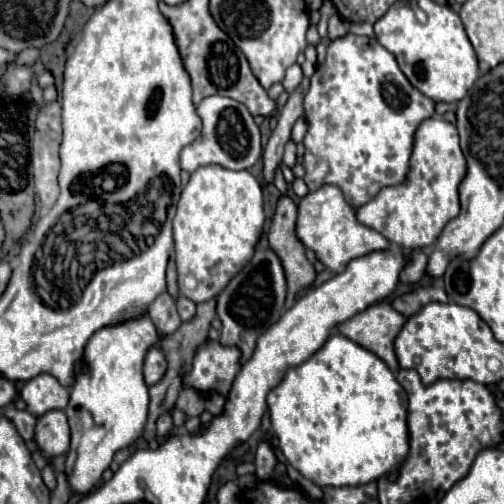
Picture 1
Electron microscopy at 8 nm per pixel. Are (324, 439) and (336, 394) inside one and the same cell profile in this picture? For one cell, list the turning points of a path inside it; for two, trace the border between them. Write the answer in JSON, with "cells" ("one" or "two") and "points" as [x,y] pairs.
{"cells":"one","points":[[331,429],[321,414]]}

